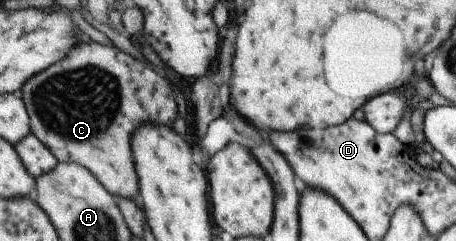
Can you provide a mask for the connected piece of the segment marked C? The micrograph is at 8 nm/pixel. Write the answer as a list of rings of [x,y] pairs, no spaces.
[[[91,42],[81,43],[61,61],[29,79],[20,95],[28,105],[32,119],[32,133],[49,147],[60,163],[76,162],[88,168],[116,197],[137,198],[140,178],[136,158],[131,150],[131,136],[145,120],[173,124],[177,118],[177,104],[169,79],[159,76],[153,68],[135,60],[133,56],[116,48]]]

